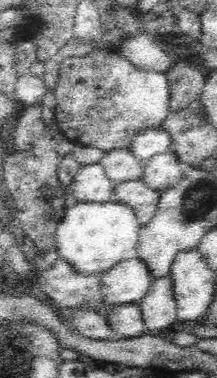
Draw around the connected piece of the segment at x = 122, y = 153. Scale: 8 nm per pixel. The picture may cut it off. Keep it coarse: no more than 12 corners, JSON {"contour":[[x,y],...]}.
{"contour":[[129,148],[104,152],[99,164],[115,184],[142,179]]}

